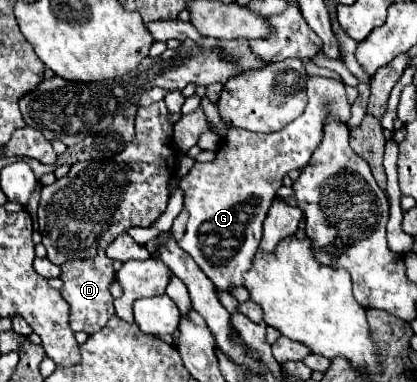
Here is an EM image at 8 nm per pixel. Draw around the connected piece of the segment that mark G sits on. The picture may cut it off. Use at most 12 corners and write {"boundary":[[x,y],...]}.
{"boundary":[[310,77],[282,131],[230,129],[180,179],[178,245],[218,291],[244,285],[292,169],[350,119],[344,83]]}

